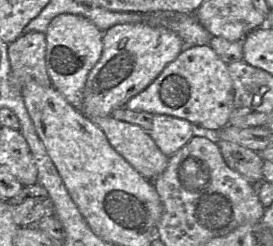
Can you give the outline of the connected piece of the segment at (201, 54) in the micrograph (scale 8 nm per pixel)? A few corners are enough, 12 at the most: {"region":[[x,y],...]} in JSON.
{"region":[[209,45],[184,47],[125,107],[218,131],[234,89]]}

